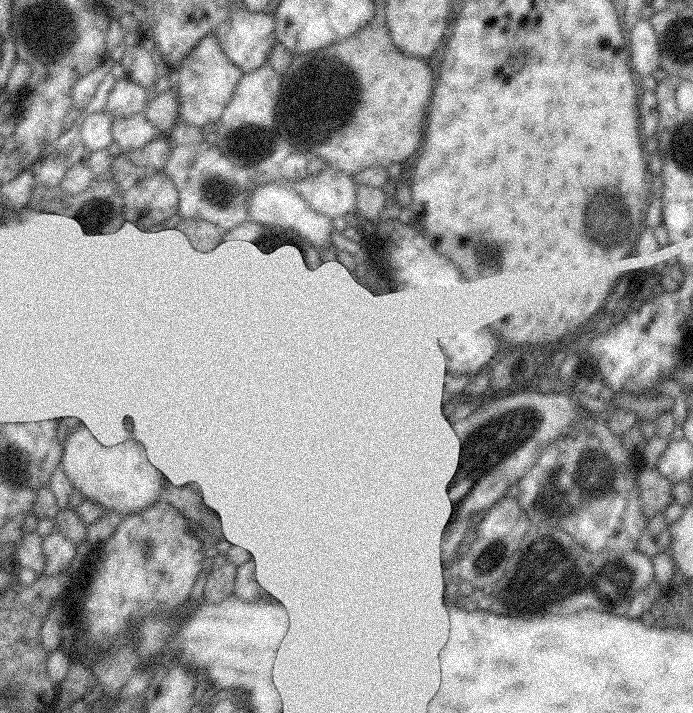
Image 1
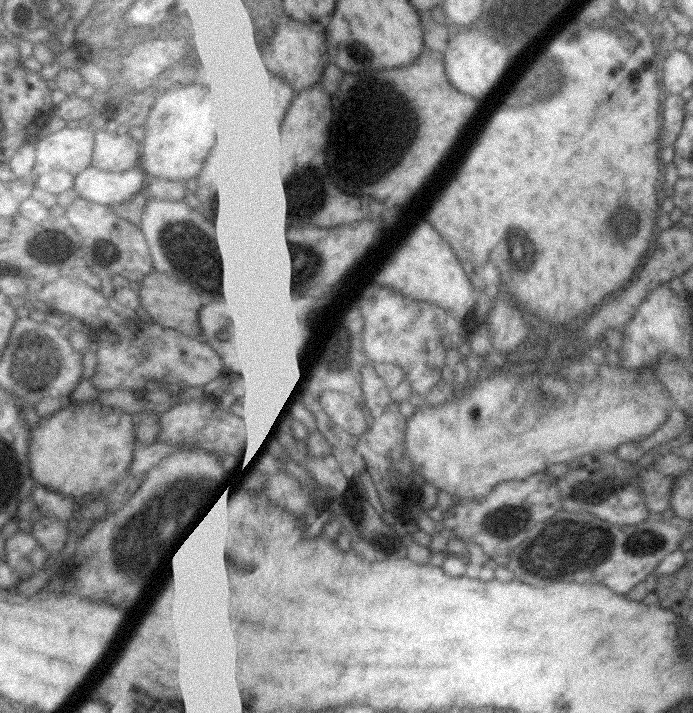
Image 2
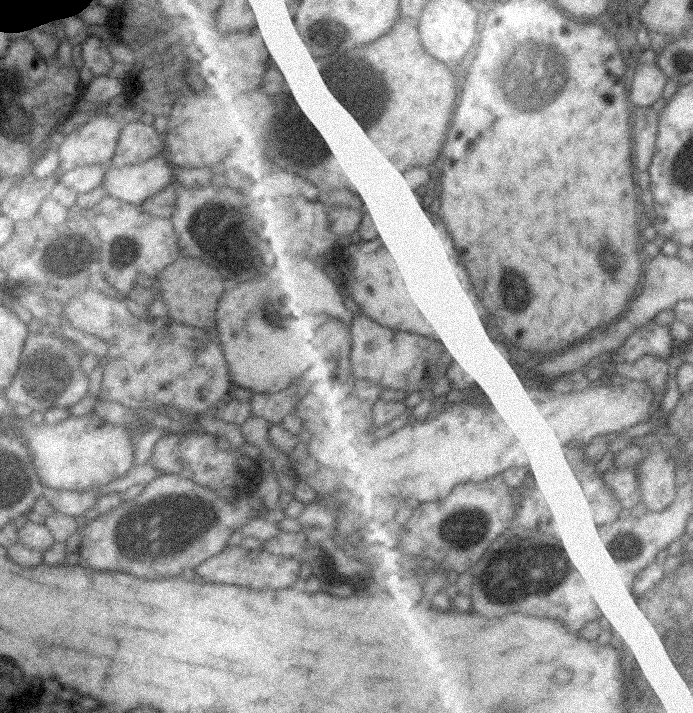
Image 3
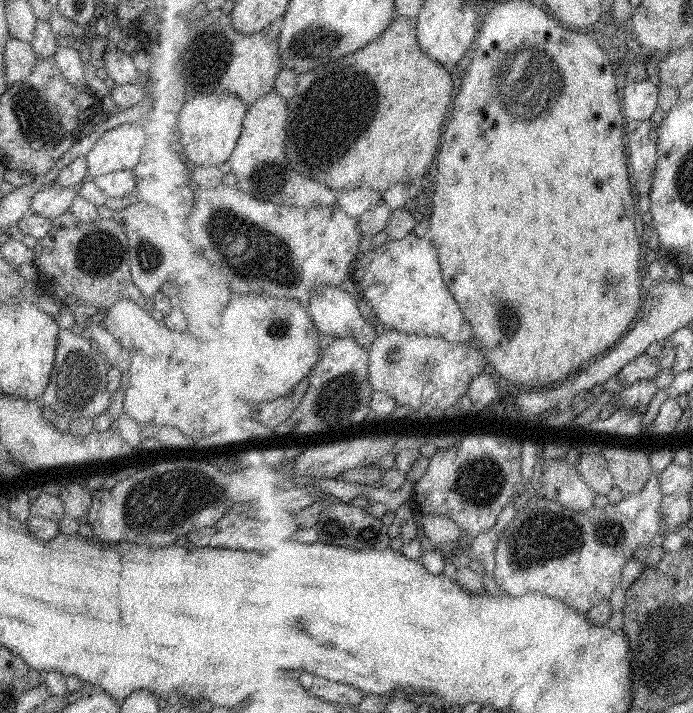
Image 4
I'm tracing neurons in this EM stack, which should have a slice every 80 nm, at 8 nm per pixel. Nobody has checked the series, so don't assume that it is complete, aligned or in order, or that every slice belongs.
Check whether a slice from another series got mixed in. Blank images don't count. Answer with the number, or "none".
none

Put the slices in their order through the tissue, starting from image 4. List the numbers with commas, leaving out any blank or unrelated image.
4, 3, 2, 1

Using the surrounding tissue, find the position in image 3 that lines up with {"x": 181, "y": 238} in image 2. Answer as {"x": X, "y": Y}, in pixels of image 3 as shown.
{"x": 207, "y": 216}

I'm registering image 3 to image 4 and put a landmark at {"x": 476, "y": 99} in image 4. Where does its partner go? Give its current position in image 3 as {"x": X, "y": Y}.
{"x": 482, "y": 97}

